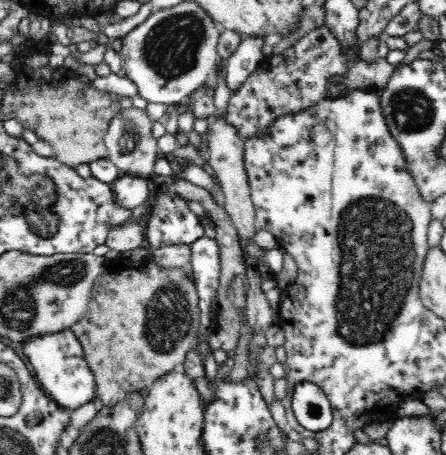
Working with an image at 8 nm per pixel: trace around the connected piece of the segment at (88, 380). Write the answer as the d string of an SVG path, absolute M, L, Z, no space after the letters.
M71 330L35 338L23 346L23 353L33 365L40 387L59 405L59 409L73 412L97 399L93 373L86 364L81 344Z

